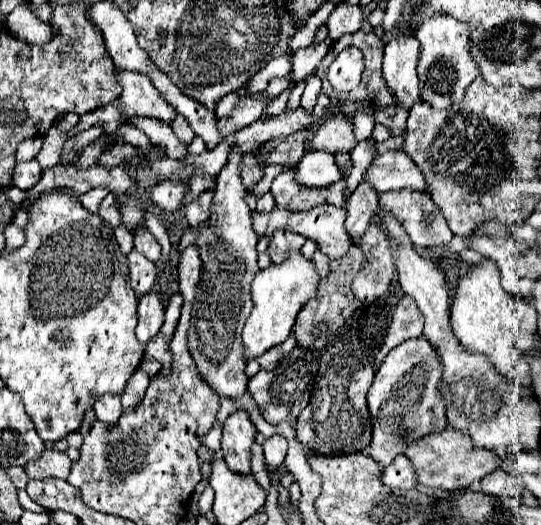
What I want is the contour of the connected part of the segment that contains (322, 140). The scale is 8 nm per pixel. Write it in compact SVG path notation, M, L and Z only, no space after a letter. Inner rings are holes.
M328 117L322 125L316 127L312 147L326 153L348 153L354 145L354 129L348 117Z

